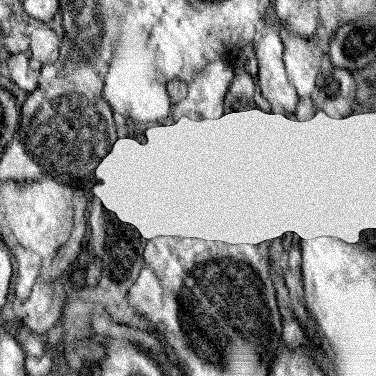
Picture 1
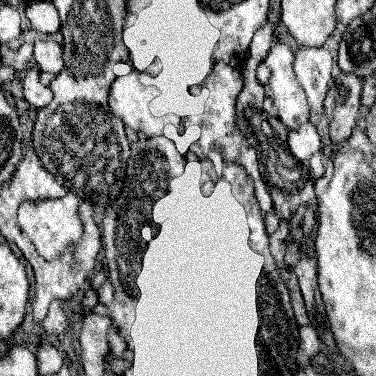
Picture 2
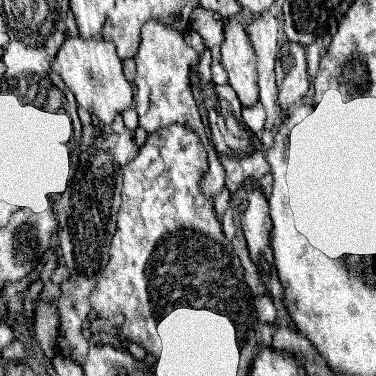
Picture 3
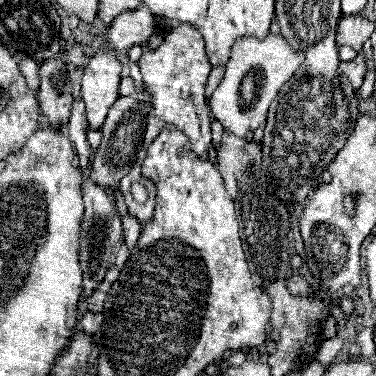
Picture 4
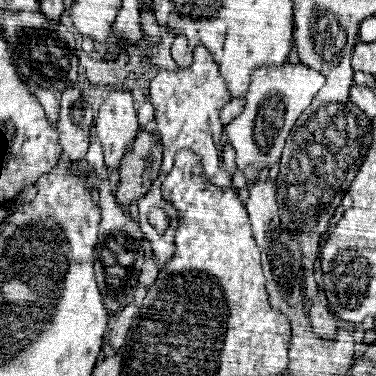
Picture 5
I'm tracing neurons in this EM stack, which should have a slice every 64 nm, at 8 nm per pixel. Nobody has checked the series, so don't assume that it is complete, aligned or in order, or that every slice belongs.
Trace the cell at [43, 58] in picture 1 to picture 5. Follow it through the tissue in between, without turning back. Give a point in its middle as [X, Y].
[372, 58]

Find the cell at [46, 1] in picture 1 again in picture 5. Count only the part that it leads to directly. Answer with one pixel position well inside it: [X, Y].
[372, 28]

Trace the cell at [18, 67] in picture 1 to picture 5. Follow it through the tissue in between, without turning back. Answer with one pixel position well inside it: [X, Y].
[363, 97]

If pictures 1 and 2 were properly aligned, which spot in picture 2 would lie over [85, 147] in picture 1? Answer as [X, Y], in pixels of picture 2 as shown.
[97, 163]

